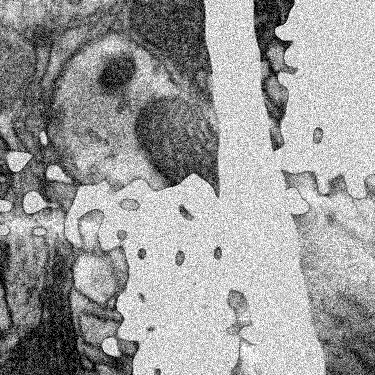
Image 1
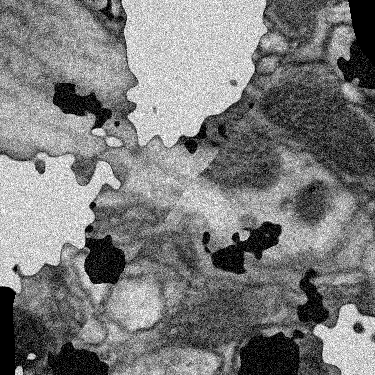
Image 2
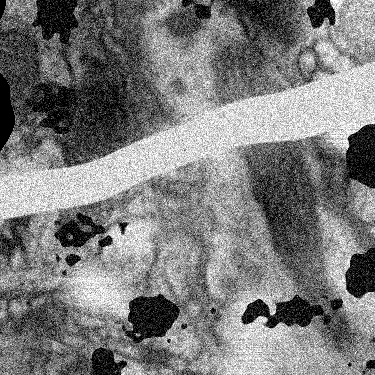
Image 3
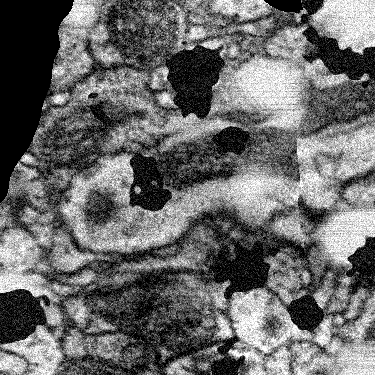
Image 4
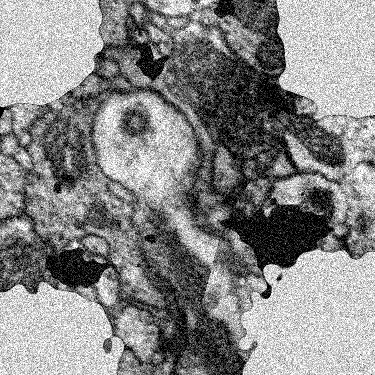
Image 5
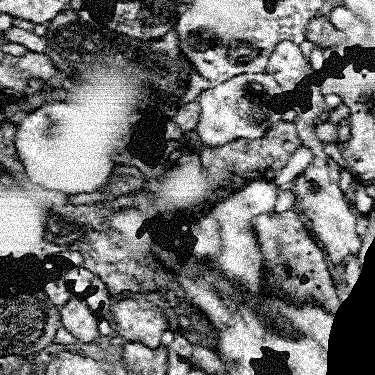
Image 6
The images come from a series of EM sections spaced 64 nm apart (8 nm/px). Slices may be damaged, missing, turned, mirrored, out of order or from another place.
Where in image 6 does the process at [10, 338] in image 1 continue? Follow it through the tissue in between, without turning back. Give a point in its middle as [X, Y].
[342, 18]

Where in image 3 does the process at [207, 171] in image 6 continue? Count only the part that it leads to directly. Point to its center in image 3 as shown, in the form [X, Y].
[177, 255]

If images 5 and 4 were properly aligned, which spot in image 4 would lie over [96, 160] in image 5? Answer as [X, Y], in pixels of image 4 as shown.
[105, 156]

